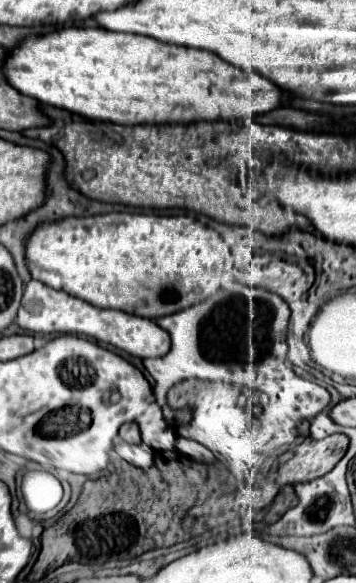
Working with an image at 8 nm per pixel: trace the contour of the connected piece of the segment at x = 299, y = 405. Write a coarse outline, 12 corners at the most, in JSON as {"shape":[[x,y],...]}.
{"shape":[[237,283],[159,317],[165,357],[145,359],[167,391],[189,377],[245,385],[263,417],[297,429],[329,405],[287,365],[291,311]]}

